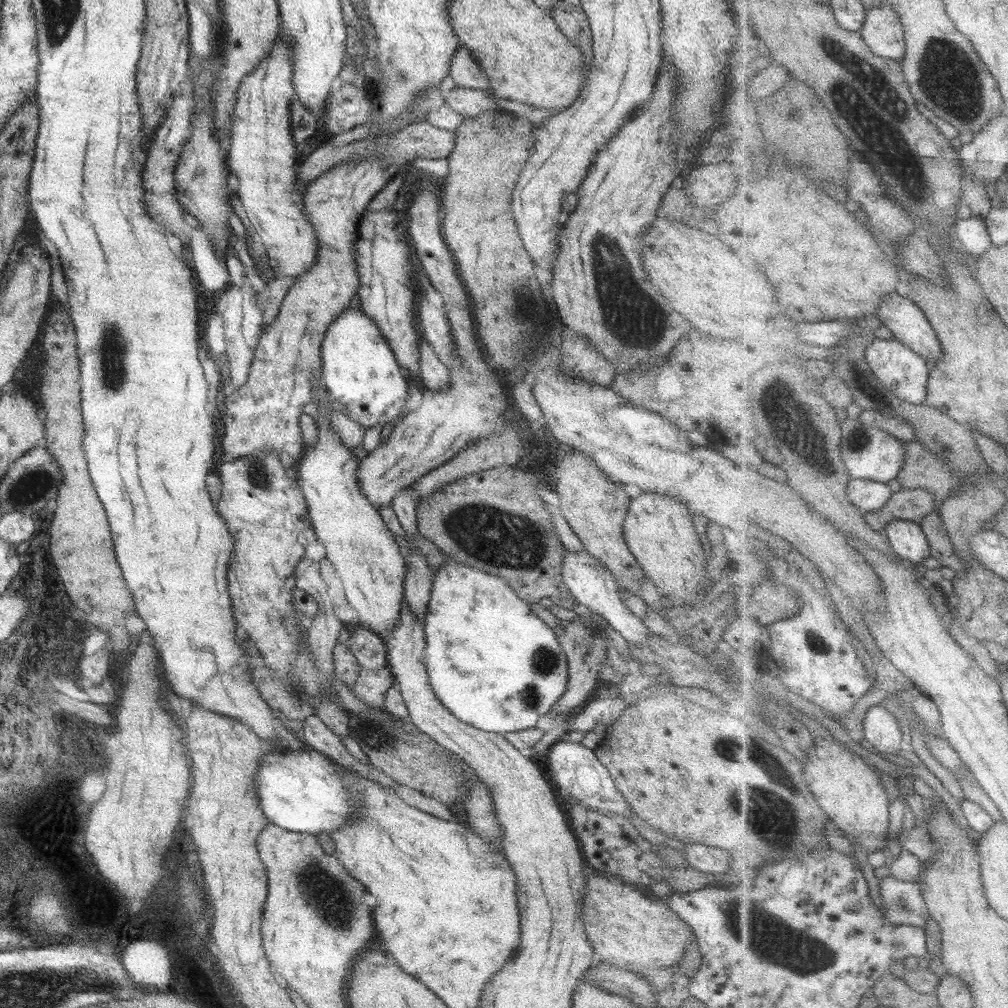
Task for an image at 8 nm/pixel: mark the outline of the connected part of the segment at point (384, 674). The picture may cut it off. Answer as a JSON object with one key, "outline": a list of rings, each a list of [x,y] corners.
{"outline":[[[388,666],[376,670],[362,669],[351,691],[368,706],[383,707],[388,689],[396,685]]]}

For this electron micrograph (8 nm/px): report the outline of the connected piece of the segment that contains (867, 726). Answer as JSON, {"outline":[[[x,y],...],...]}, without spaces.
{"outline":[[[884,705],[870,707],[864,723],[865,737],[887,759],[898,762],[898,753],[906,747],[904,730],[898,718]]]}

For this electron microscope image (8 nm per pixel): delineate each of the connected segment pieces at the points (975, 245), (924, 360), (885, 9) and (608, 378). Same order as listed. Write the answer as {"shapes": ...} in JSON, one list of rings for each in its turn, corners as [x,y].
{"shapes":[[[[972,216],[969,219],[960,219],[957,222],[955,235],[962,241],[966,252],[977,258],[982,257],[995,245],[989,224],[983,218]]],[[[874,339],[867,347],[868,362],[872,365],[879,379],[894,390],[894,394],[910,404],[925,404],[929,400],[931,370],[928,357],[916,352],[910,345],[897,340]]],[[[890,1],[882,7],[872,8],[867,23],[861,30],[872,50],[891,60],[902,62],[908,56],[907,28],[900,13]]],[[[570,333],[561,344],[559,368],[567,377],[586,379],[594,384],[609,387],[617,375],[612,361],[588,342],[586,336]]]]}

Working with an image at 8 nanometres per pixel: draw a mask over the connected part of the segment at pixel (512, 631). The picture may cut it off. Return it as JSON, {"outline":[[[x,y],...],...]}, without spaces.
{"outline":[[[450,557],[447,562],[434,570],[427,614],[423,618],[426,641],[423,661],[436,696],[456,718],[484,732],[506,734],[542,726],[543,719],[567,689],[567,656],[556,633],[503,578],[464,566],[455,558]]]}

